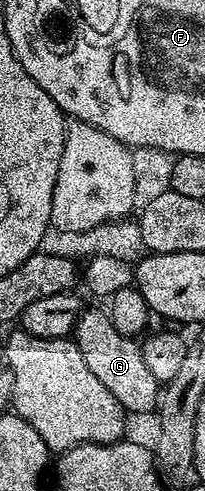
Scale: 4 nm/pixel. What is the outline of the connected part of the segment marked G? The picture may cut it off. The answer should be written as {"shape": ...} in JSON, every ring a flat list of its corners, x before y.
{"shape":[[85,308,80,314,74,330,74,340,78,351,82,351,82,359,86,359,86,367,114,399,129,414,148,413,157,408,158,398,162,392,161,382,150,375,146,368,146,359,142,359,142,345,136,337,128,337,114,327,111,316,100,309]]}

